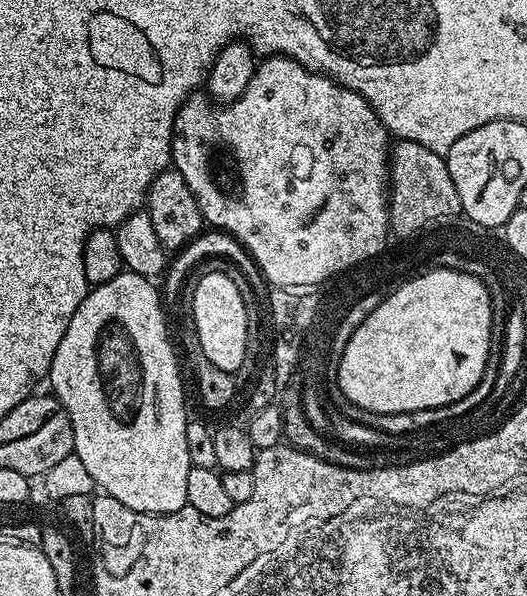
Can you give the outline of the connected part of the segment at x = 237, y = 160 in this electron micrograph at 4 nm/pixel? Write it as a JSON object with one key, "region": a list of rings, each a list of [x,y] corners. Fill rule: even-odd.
{"region":[[[269,56],[258,61],[257,70],[251,76],[251,84],[247,84],[243,96],[239,96],[234,102],[218,108],[204,93],[190,94],[186,102],[181,105],[173,125],[171,166],[172,169],[181,173],[183,180],[187,180],[187,188],[191,188],[191,192],[199,204],[202,219],[210,227],[231,235],[231,228],[251,226],[251,246],[244,246],[245,251],[258,262],[263,256],[263,252],[267,250],[269,274],[273,274],[273,258],[297,258],[297,262],[303,262],[297,282],[313,282],[331,275],[338,267],[348,266],[359,258],[365,258],[367,254],[373,254],[374,250],[381,246],[382,234],[387,224],[382,195],[389,188],[390,149],[391,135],[389,131],[379,120],[379,116],[373,111],[371,104],[367,104],[367,100],[363,100],[363,96],[359,92],[346,86],[340,86],[334,78],[329,78],[326,74],[316,74],[303,68],[303,64],[299,64],[294,58]]]}

